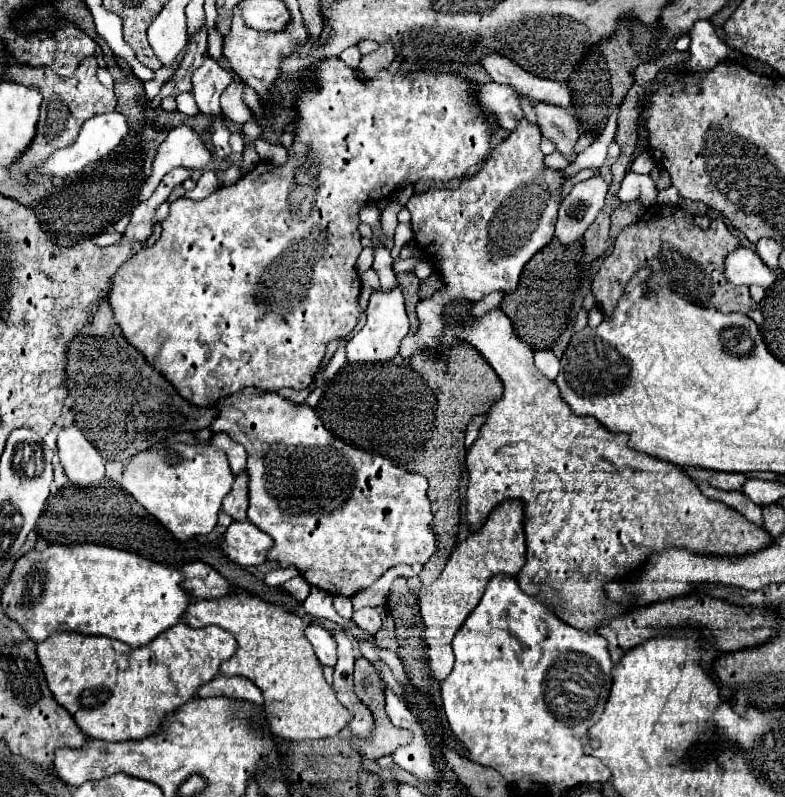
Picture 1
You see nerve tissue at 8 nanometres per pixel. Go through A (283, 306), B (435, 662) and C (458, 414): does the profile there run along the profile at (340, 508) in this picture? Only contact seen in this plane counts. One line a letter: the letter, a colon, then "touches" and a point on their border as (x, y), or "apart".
A: touches (242, 390)
B: touches (380, 576)
C: touches (377, 454)

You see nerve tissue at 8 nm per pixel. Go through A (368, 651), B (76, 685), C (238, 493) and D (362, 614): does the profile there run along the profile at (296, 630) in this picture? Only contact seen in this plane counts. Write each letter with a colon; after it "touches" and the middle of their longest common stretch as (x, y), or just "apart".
A: apart
B: touches (221, 628)
C: apart
D: apart

